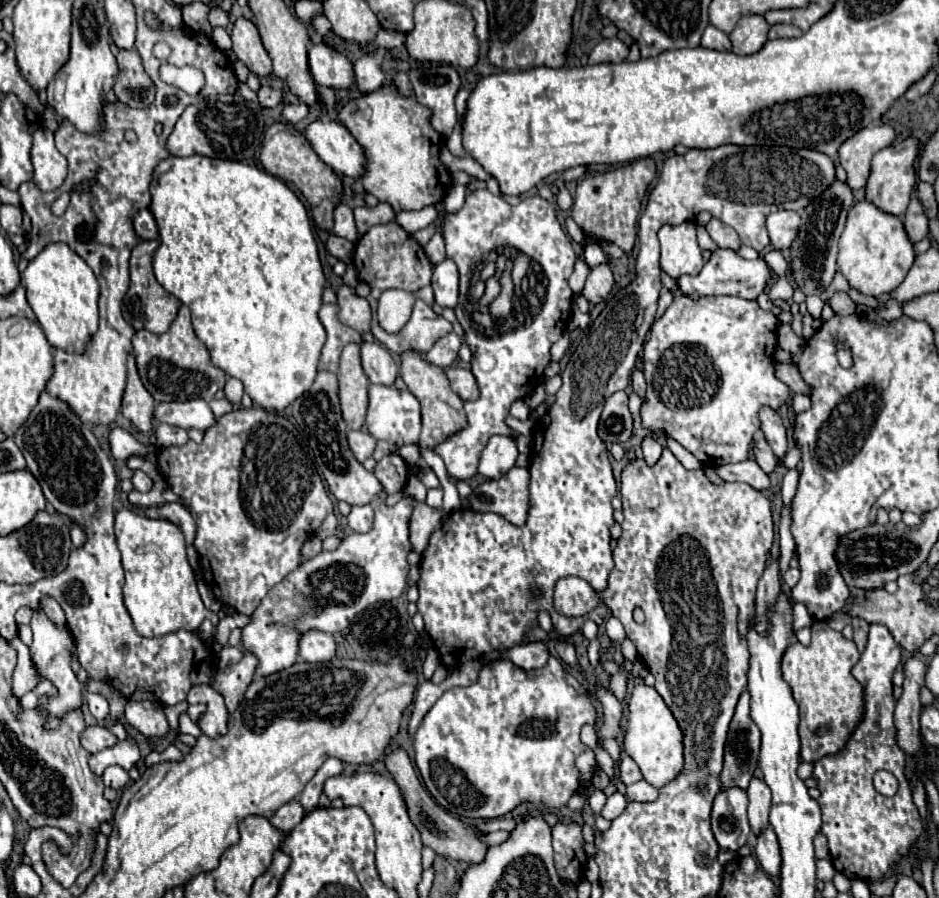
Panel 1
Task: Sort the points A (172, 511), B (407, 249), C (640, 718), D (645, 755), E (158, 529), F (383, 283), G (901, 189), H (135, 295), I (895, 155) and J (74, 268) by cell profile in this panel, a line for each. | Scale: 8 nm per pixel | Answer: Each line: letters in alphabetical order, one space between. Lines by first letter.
A
B F
C D
E
G I
H
J

